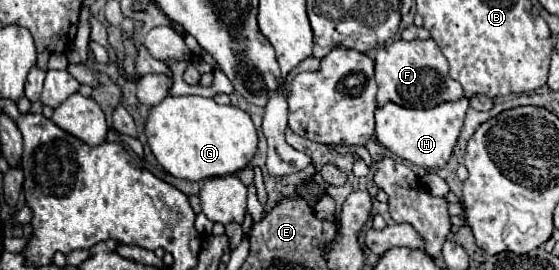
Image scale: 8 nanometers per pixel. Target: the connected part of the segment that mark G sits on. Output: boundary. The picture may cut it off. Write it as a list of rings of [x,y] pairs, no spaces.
[[[167,96],[147,114],[145,136],[157,162],[175,178],[207,180],[235,174],[257,152],[257,132],[241,108],[221,106],[203,96]]]

